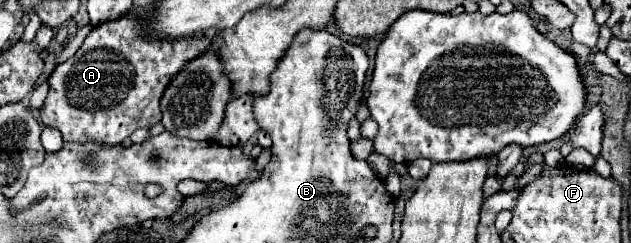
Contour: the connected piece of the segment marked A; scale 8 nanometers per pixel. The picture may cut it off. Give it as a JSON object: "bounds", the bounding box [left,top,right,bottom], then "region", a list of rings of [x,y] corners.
{"bounds":[40,16,214,144],"region":[[[124,16],[96,26],[78,52],[58,64],[48,78],[48,96],[40,110],[42,124],[64,134],[66,142],[98,140],[122,144],[136,128],[160,122],[158,100],[182,66],[212,46],[214,30],[204,38],[182,38],[182,42],[148,38],[138,20]]]}

